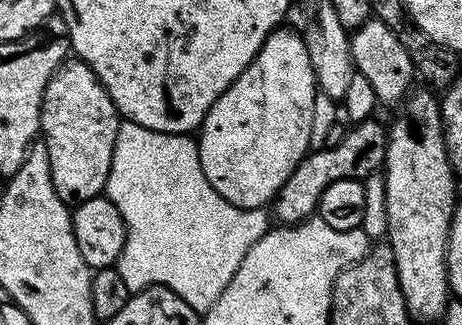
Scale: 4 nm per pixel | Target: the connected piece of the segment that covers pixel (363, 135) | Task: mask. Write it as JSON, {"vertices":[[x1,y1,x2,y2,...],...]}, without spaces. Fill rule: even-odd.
{"vertices":[[373,117,364,123,357,123,347,132,345,140,340,145,333,148,323,147,320,151,313,151,304,156,304,160,296,166,294,173,288,178,286,185,282,185,282,189,276,194,275,200,271,204,270,211,277,224,291,225,303,223,304,220,313,218,326,185,334,185,334,181,342,181,343,179,364,181,367,180,367,175,372,175,375,171,377,174,383,168,386,149,388,148,388,133,385,124,380,124,378,120,379,118]]}

